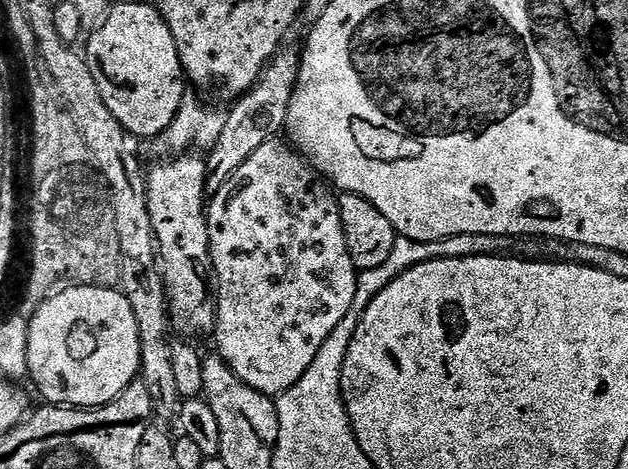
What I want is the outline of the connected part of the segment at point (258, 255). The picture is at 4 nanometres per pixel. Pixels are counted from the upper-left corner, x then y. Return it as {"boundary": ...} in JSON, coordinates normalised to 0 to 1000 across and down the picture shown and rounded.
{"boundary":[[[438,292],[414,309],[352,403],[339,409],[328,454],[334,565],[344,606],[338,721],[347,729],[346,755],[389,821],[432,846],[465,829],[490,795],[490,778],[503,770],[522,710],[561,659],[573,584],[554,548],[538,416],[460,303],[446,299]]]}

